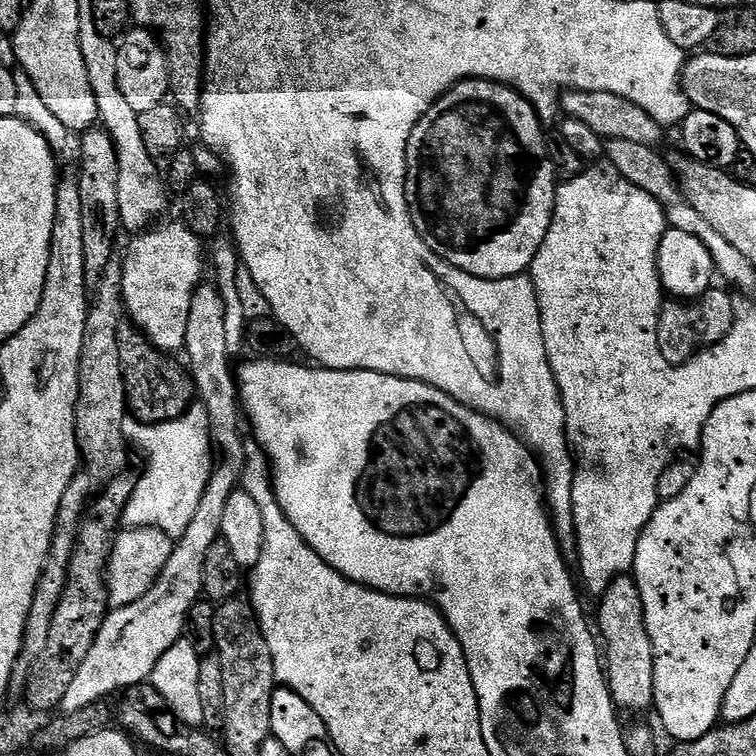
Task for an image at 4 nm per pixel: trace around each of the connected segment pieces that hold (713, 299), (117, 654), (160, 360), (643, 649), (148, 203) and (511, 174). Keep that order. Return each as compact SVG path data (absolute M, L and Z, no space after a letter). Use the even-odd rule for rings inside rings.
M713 286L703 296L691 302L668 302L660 309L656 325L656 349L660 357L670 365L684 364L693 355L711 344L717 344L732 329L736 321L737 307L719 286Z
M222 458L220 465L213 469L193 521L177 539L166 566L162 568L150 590L129 606L109 611L104 619L102 629L95 636L94 645L90 646L73 685L66 690L60 703L63 713L80 710L83 706L107 699L106 696L112 693L115 695L134 685L145 683L162 654L183 637L189 611L204 592L206 556L208 550L221 537L223 511L226 510L228 498L228 462Z
M121 323L118 334L118 354L122 358L125 394L129 413L142 424L165 424L179 420L197 399L196 387L186 371L169 353L159 352L131 323Z
M631 575L619 576L598 597L594 628L602 645L602 663L612 702L617 709L644 712L654 704L654 652L644 622L640 591Z
M91 22L81 23L80 46L82 62L86 64L86 74L90 78L90 90L94 90L94 102L98 102L99 123L109 132L118 156L118 214L121 225L129 228L129 233L139 234L161 219L164 207L168 204L169 189L159 172L157 161L150 158L146 142L142 142L140 113L126 102L118 90L117 45L102 38ZM160 216L160 217L159 217Z
M464 80L448 89L447 94L441 96L430 110L414 126L406 146L406 178L404 179L404 193L408 199L408 213L426 246L436 255L437 260L445 264L453 264L471 276L486 278L487 280L501 280L527 273L532 267L532 259L538 254L546 234L550 230L552 211L556 205L556 190L558 177L548 161L549 145L544 145L545 129L541 127L537 116L538 108L533 101L528 100L514 88L507 88L504 84L495 84L493 80Z

